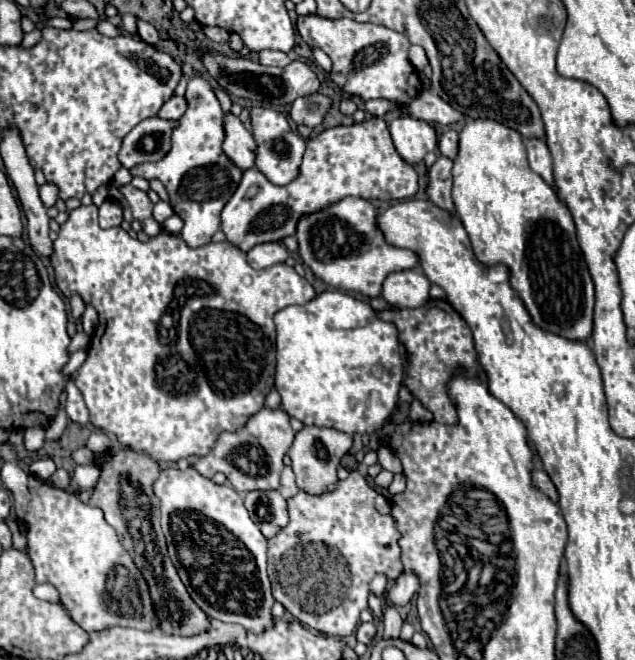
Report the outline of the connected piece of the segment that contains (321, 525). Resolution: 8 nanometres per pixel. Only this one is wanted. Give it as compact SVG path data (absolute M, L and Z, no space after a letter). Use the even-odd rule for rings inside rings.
M352 470L346 480L338 480L332 492L314 496L300 490L294 498L288 500L288 526L268 540L268 576L274 600L280 602L302 624L328 636L346 638L356 630L360 612L368 608L368 584L376 574L384 574L390 584L402 572L398 544L400 532L396 530L396 522L390 514L384 516L374 508L374 498L376 490L358 470ZM328 522L344 522L344 548L340 526L334 530L334 526Z

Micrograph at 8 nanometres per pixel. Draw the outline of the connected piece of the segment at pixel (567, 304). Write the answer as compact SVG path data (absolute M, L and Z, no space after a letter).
M476 118L466 122L460 130L458 156L452 166L452 178L456 214L460 216L470 236L476 258L488 266L506 264L510 268L512 288L520 294L536 324L564 338L588 340L592 334L594 282L576 240L574 220L568 206L558 200L556 192L536 172L530 170L520 132L500 122L492 122L490 118Z

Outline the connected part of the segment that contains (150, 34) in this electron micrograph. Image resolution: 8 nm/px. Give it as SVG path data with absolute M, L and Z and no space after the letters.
M136 18L136 26L138 26L138 36L140 36L144 42L148 42L148 44L152 44L152 46L158 42L158 32L156 32L156 28L154 28L150 22L144 22L144 20Z

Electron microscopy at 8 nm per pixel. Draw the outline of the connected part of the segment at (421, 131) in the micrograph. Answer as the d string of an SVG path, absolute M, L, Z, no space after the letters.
M398 116L396 120L392 120L390 134L398 154L408 164L422 162L424 156L436 150L438 144L436 130L428 122L416 120L412 116Z

